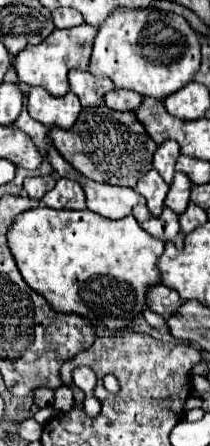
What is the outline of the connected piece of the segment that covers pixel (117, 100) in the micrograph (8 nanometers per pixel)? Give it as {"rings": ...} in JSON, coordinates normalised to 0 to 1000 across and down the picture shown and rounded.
{"rings":[[[538,202],[500,215],[500,233],[529,247],[624,247],[643,251],[681,229],[681,215],[633,202]]]}

